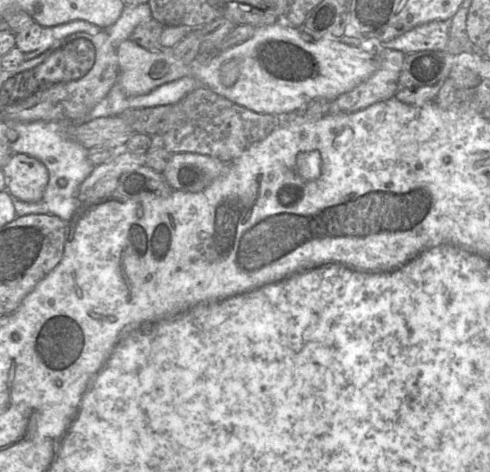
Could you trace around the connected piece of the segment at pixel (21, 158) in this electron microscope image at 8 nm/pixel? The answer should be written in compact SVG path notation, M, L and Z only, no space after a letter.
M13 154L1 168L6 191L24 202L38 202L46 189L49 172L45 165L25 154Z

